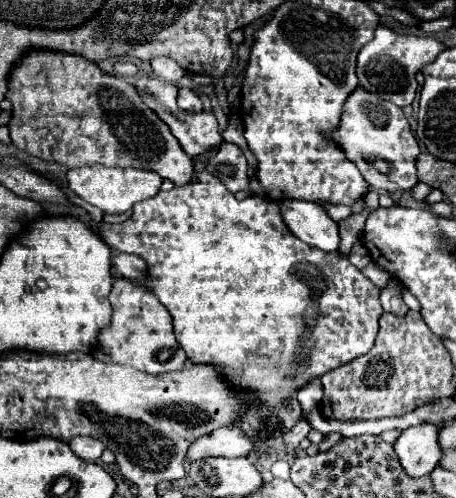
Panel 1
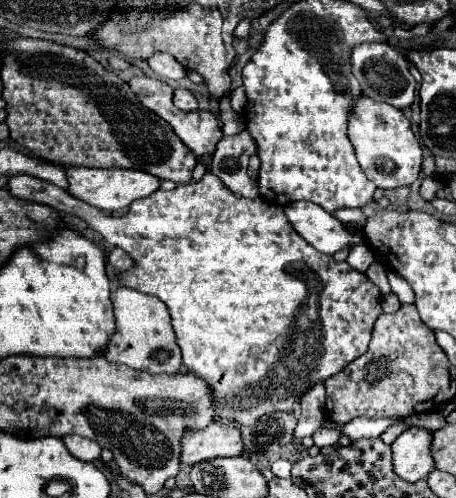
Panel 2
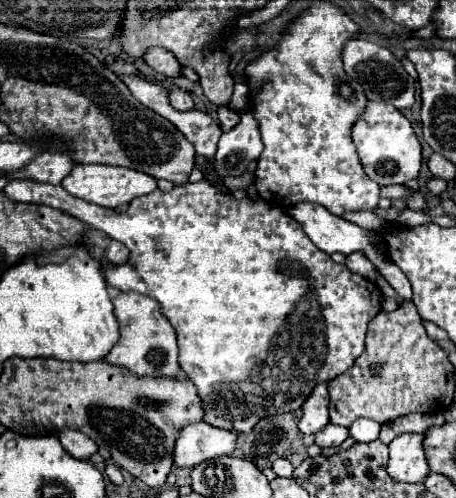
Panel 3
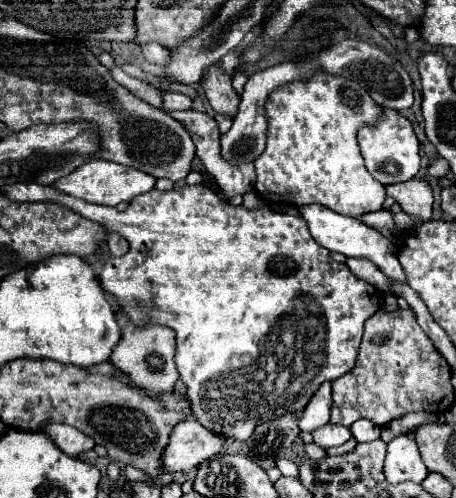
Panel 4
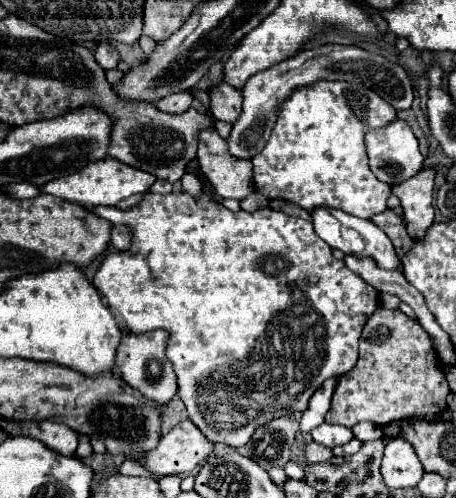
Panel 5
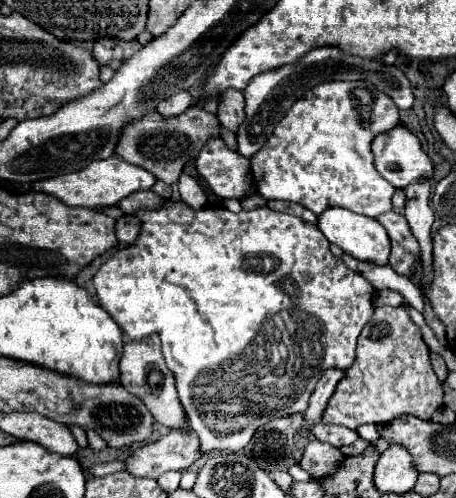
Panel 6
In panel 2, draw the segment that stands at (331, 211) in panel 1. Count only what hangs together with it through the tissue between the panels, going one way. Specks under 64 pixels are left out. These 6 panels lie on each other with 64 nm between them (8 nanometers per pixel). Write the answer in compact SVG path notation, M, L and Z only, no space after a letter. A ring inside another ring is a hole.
M342 208L340 212L336 212L334 214L338 220L342 220L344 224L358 224L360 228L364 228L366 226L366 214L360 210L360 208L356 208L356 210L350 210L350 208Z

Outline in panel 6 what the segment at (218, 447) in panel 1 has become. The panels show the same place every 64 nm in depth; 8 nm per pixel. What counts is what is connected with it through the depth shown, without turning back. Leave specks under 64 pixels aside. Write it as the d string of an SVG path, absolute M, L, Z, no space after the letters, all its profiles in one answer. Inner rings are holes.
M168 432L156 442L136 448L124 462L130 476L158 478L168 470L188 470L200 460L196 432Z

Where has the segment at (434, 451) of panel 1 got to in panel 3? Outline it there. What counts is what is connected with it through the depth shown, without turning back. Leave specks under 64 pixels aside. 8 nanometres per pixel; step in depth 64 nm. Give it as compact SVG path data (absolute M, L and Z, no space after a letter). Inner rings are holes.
M402 434L390 442L388 474L396 482L424 482L430 468L422 452L422 434Z

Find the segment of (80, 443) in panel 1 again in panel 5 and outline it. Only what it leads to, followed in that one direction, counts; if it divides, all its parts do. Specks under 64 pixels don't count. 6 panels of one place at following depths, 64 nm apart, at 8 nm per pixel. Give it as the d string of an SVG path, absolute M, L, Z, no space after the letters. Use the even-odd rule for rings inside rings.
M4 420L2 430L6 430L10 436L30 436L46 444L50 450L62 454L62 456L74 456L78 446L78 434L68 428L66 424L56 424L52 420L42 422L16 422L16 420Z

